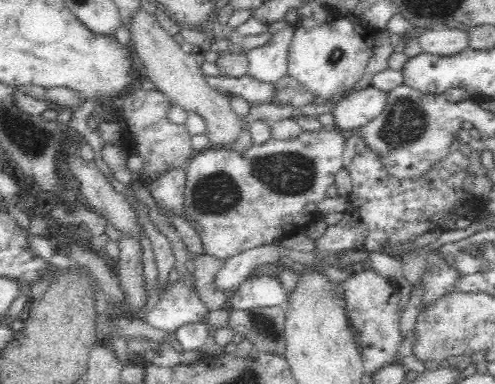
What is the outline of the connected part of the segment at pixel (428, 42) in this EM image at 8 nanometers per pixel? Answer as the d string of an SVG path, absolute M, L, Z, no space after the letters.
M456 24L454 28L423 29L418 40L424 52L448 56L455 53L460 53L470 45L469 28Z

